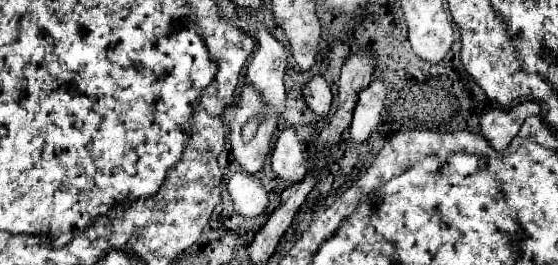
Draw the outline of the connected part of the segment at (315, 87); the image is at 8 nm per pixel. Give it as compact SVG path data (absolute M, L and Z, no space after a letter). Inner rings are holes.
M315 76L311 82L305 84L303 88L303 96L305 96L305 102L307 106L317 114L317 116L327 116L329 108L331 108L331 90L329 90L329 84L325 82L323 76Z

